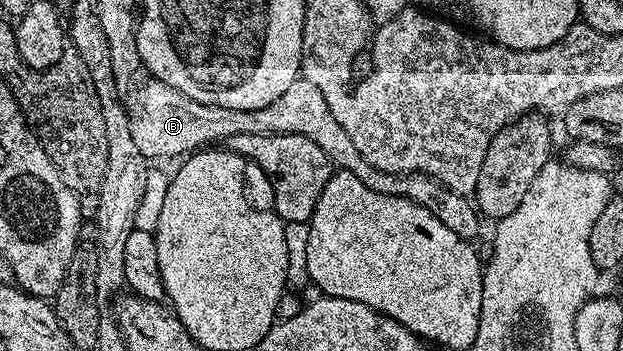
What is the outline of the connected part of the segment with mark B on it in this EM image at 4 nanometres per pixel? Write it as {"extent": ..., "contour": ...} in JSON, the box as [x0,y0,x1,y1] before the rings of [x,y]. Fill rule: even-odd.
{"extent":[127,77,483,240],"contour":[[[137,77],[132,80],[132,83],[134,83],[133,88],[129,91],[129,99],[127,95],[127,110],[129,112],[131,138],[135,140],[139,153],[143,153],[143,157],[147,161],[154,161],[153,159],[173,159],[176,155],[185,157],[194,151],[208,148],[210,145],[222,144],[231,137],[239,137],[239,133],[298,135],[299,137],[307,137],[311,141],[315,141],[315,145],[319,145],[319,149],[323,149],[323,153],[327,153],[327,157],[334,168],[355,173],[355,177],[359,177],[359,181],[363,181],[363,185],[367,185],[367,189],[375,189],[375,193],[387,193],[395,197],[410,199],[427,209],[431,209],[431,213],[435,213],[435,217],[439,217],[439,221],[443,221],[443,225],[447,225],[447,229],[451,229],[451,233],[455,233],[464,239],[476,240],[476,235],[481,231],[481,223],[483,224],[482,216],[479,214],[476,206],[466,196],[447,189],[442,183],[426,175],[395,175],[391,172],[383,172],[381,169],[371,165],[363,157],[363,154],[355,149],[354,142],[343,131],[343,126],[335,121],[331,109],[328,108],[327,101],[324,100],[323,93],[311,81],[305,78],[298,77],[286,89],[283,97],[278,97],[276,101],[271,101],[271,105],[263,105],[263,109],[223,109],[221,105],[203,105],[203,101],[195,101],[195,97],[187,97],[187,93],[179,93],[179,89],[171,89],[163,81],[152,77],[141,78]]]}

